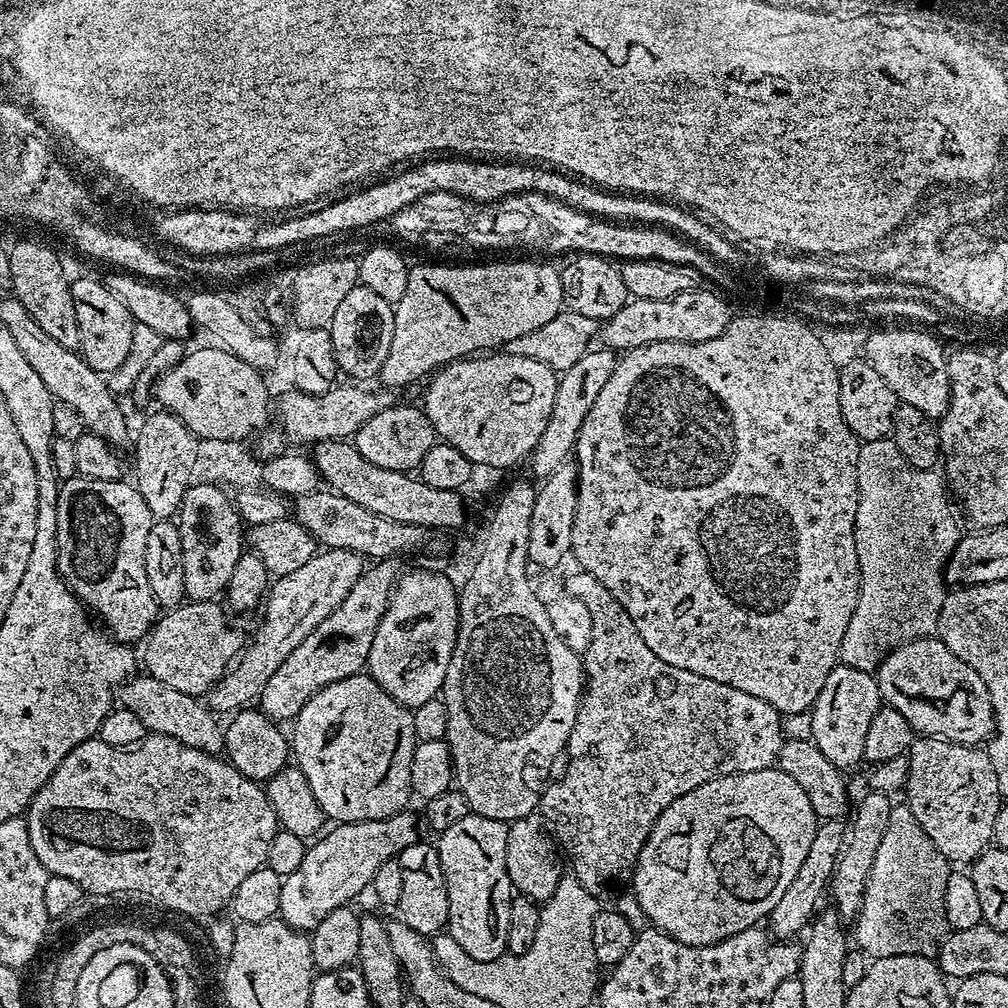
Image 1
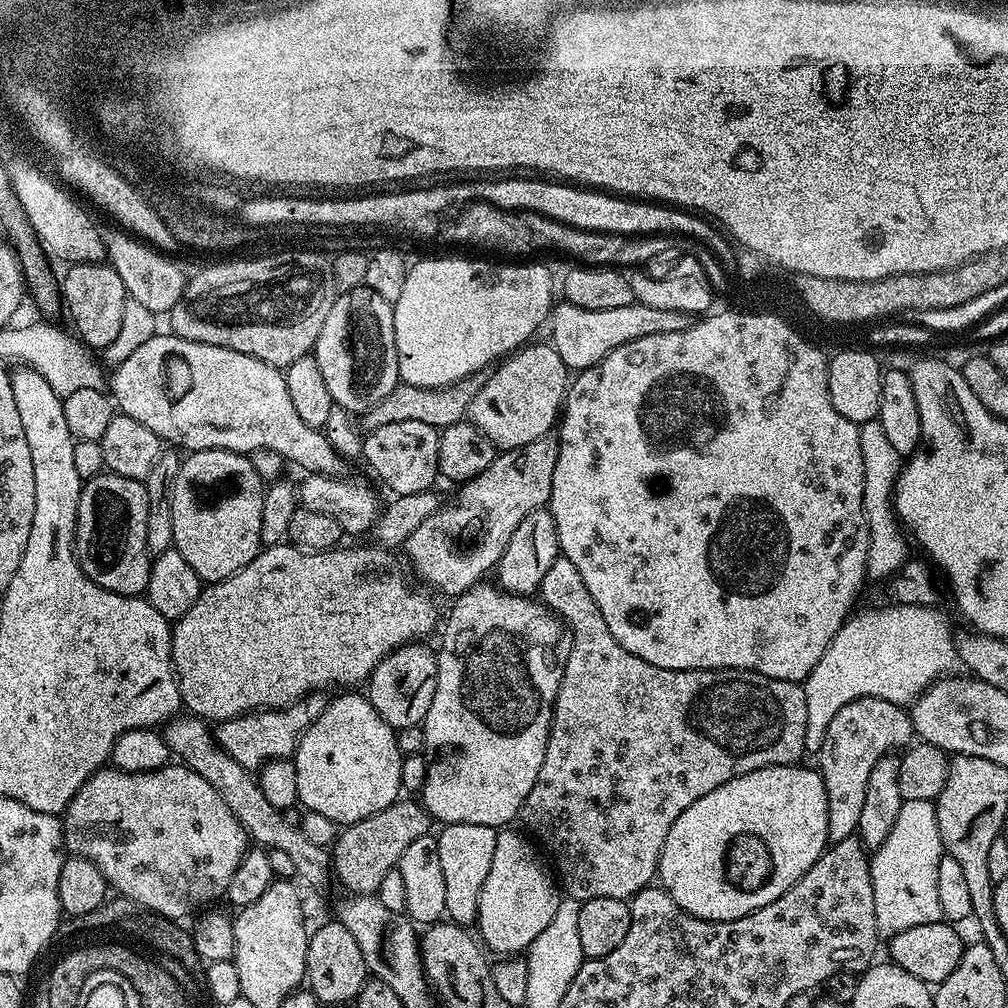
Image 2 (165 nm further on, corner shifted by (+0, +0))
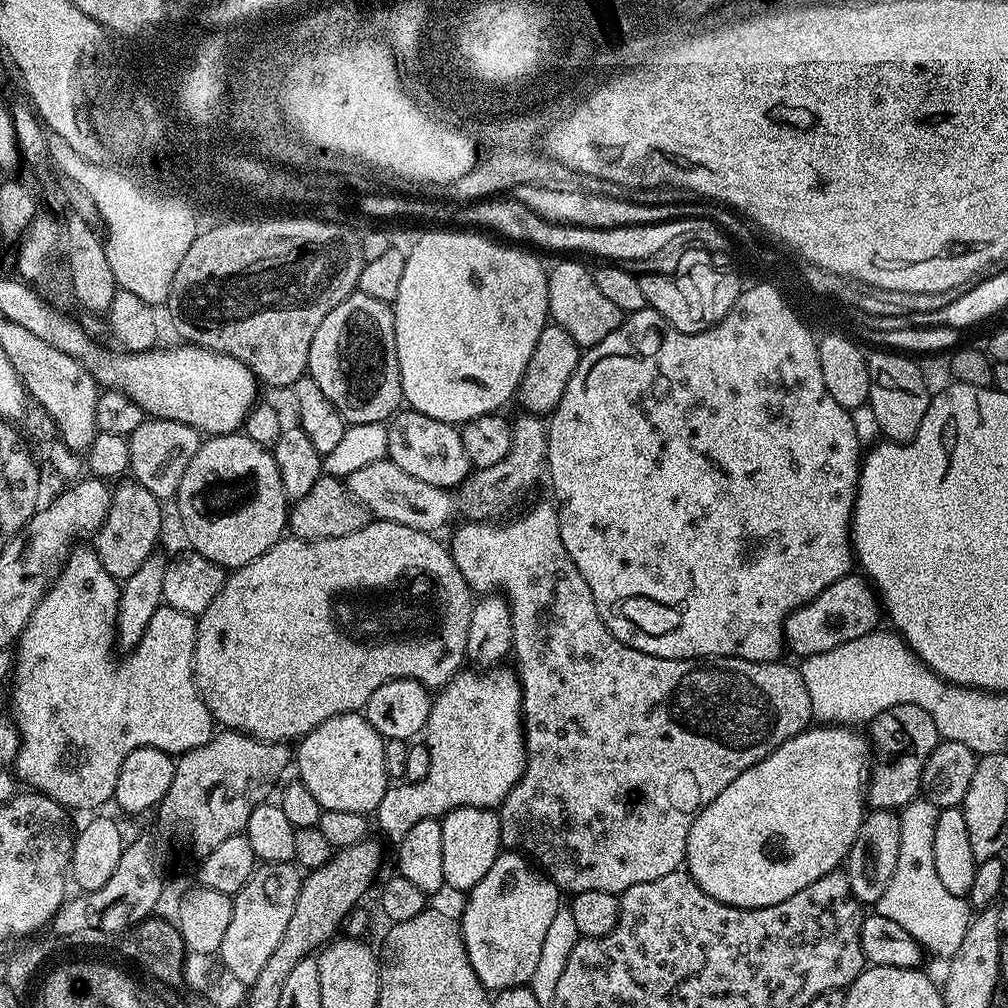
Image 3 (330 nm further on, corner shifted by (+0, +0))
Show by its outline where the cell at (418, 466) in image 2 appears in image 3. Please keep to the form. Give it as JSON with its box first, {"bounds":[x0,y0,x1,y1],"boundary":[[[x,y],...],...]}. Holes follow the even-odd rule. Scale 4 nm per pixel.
{"bounds":[388,410,470,489],"boundary":[[[411,410],[397,411],[391,417],[388,429],[388,455],[406,474],[419,478],[421,482],[430,482],[430,486],[459,489],[462,481],[468,477],[470,465],[466,446],[462,446],[460,428],[454,424],[438,422],[421,412]]]}

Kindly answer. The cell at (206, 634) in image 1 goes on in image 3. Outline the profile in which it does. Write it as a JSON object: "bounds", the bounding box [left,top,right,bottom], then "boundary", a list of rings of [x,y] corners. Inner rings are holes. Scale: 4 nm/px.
{"bounds":[192,519,474,742],"boundary":[[[373,519],[366,526],[350,534],[342,534],[338,538],[281,538],[273,548],[266,550],[266,554],[254,558],[254,562],[246,566],[235,569],[225,579],[214,602],[210,602],[210,606],[200,613],[196,621],[196,649],[192,659],[192,674],[213,721],[221,729],[243,732],[245,736],[253,736],[256,740],[296,742],[330,718],[347,712],[360,712],[370,702],[370,694],[374,694],[378,686],[391,680],[413,680],[429,690],[447,687],[466,664],[474,592],[466,578],[462,578],[451,551],[445,545],[443,548],[436,539],[431,532],[414,530],[398,522]]]}

